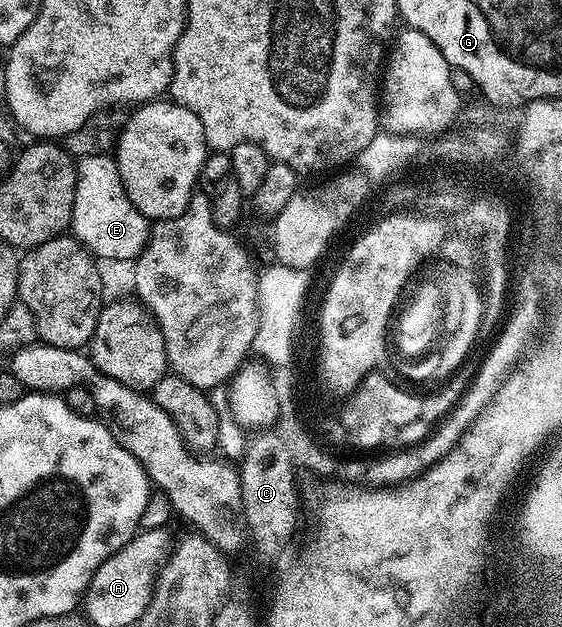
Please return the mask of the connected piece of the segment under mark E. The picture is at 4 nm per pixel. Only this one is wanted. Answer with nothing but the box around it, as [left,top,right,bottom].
[71,154,150,260]

